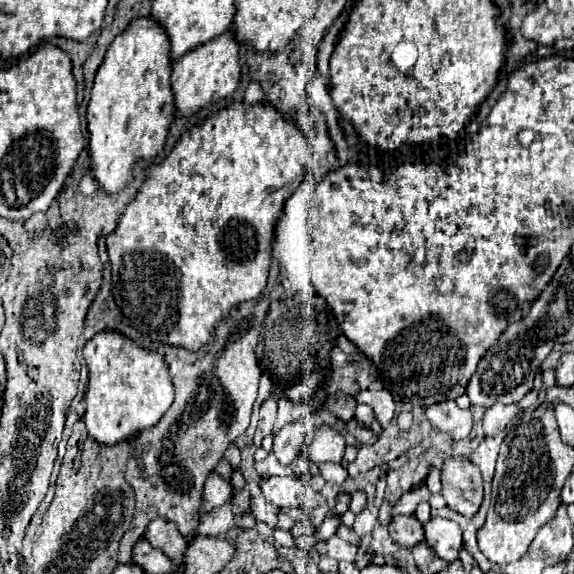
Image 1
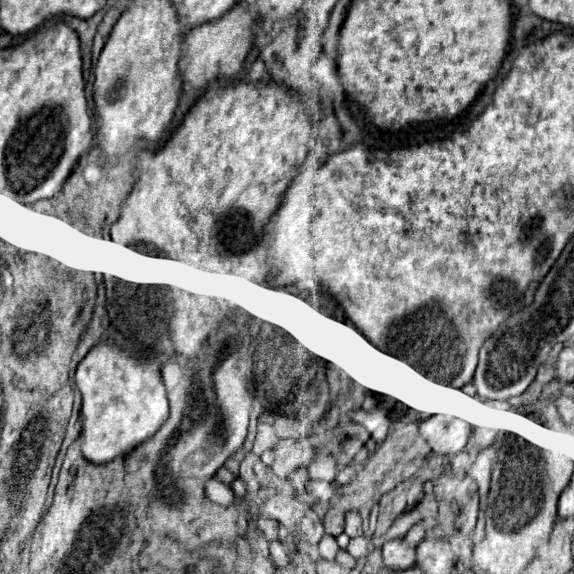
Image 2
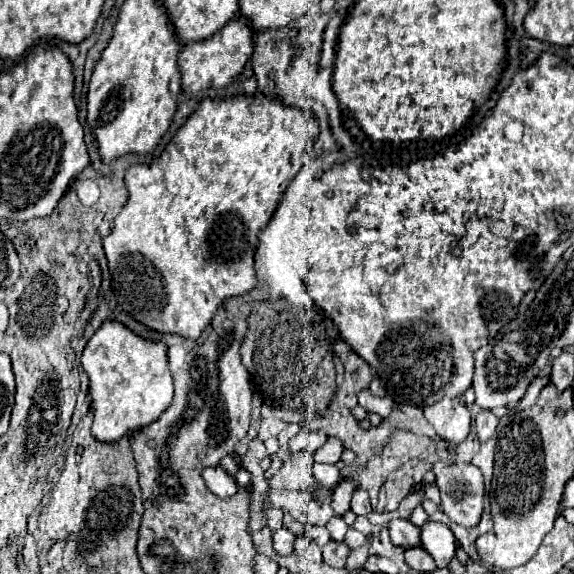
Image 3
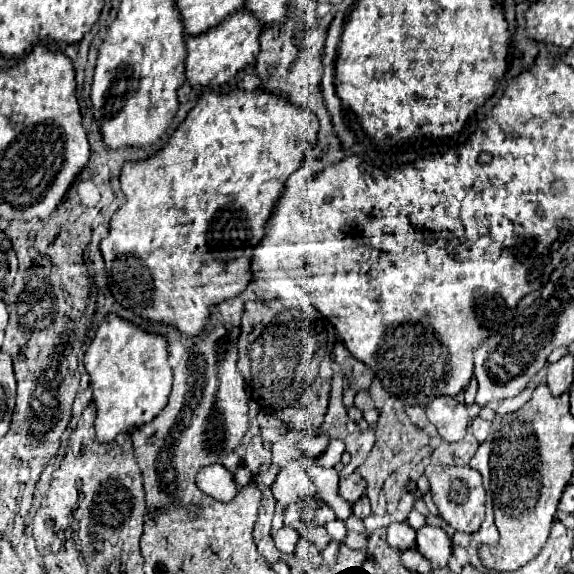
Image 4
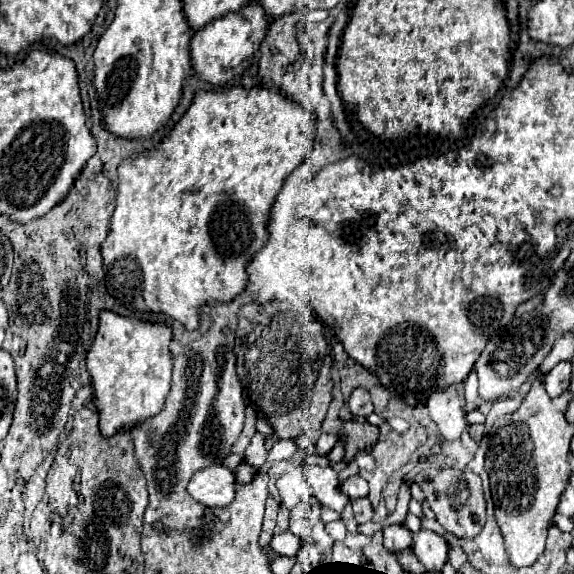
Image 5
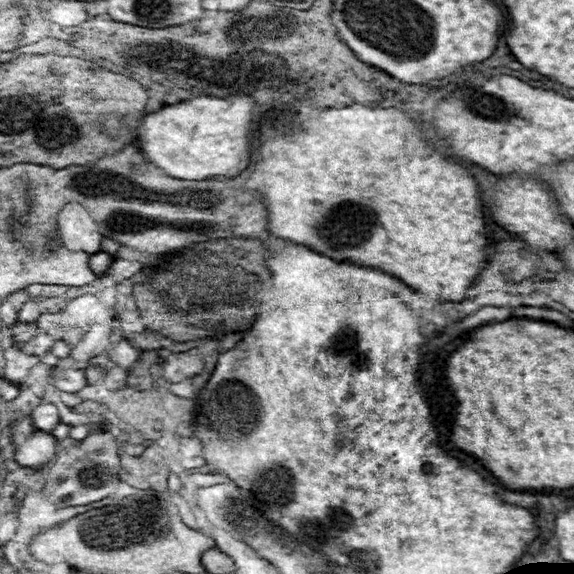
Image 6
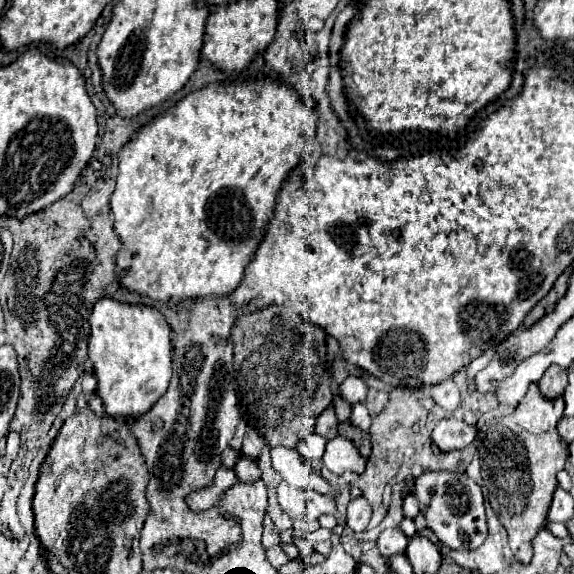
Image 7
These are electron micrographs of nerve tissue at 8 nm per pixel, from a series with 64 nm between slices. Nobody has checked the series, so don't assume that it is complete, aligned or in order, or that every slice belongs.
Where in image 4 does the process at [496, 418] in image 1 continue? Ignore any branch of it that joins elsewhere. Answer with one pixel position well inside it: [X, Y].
[481, 428]

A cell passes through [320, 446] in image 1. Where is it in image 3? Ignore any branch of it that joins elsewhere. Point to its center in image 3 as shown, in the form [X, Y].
[331, 454]

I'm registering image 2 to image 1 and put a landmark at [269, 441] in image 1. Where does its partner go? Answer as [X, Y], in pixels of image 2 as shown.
[266, 454]

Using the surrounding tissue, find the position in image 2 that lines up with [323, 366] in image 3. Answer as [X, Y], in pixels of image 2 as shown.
[316, 384]

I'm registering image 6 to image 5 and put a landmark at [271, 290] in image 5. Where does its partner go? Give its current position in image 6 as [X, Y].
[283, 271]

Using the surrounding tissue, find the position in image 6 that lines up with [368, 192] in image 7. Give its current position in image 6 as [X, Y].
[389, 359]

